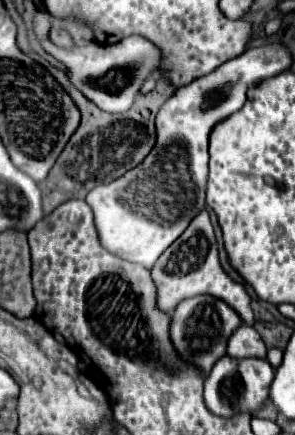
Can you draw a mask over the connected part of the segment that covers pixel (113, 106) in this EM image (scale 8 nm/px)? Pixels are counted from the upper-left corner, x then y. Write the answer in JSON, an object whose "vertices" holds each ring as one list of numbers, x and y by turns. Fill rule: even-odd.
{"vertices":[[34,31,42,49,48,55,52,55,56,61,60,61,66,67,66,75,68,75,70,83,78,91,82,91,82,95,88,101,92,101,94,105,98,105,106,113,128,111,132,107,134,99,138,97,142,83,158,67,158,61,160,61,158,49,148,39,138,37,138,35,126,37,124,41,116,43,116,45,90,43,90,45,72,47,72,49,60,49,48,39,46,33,48,31]]}

